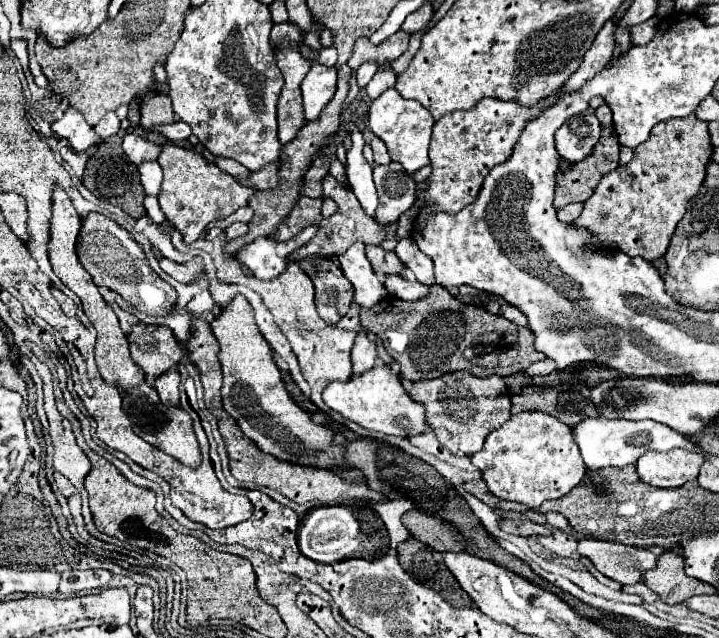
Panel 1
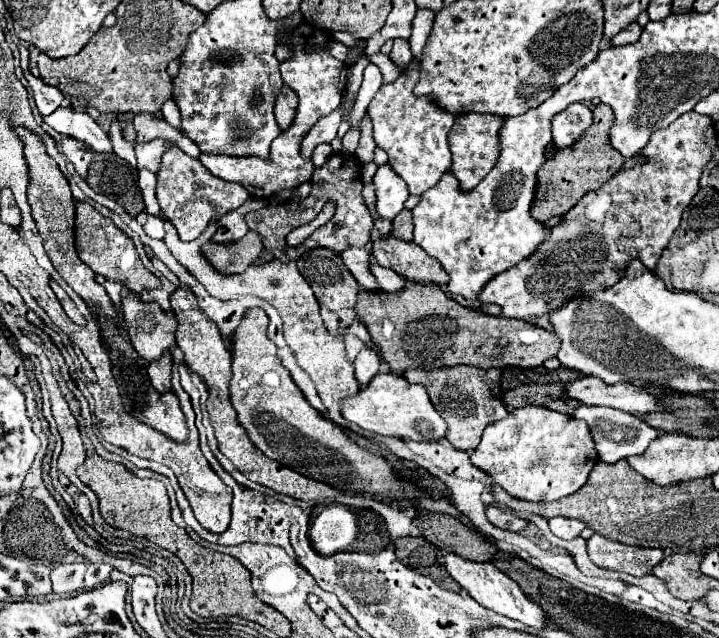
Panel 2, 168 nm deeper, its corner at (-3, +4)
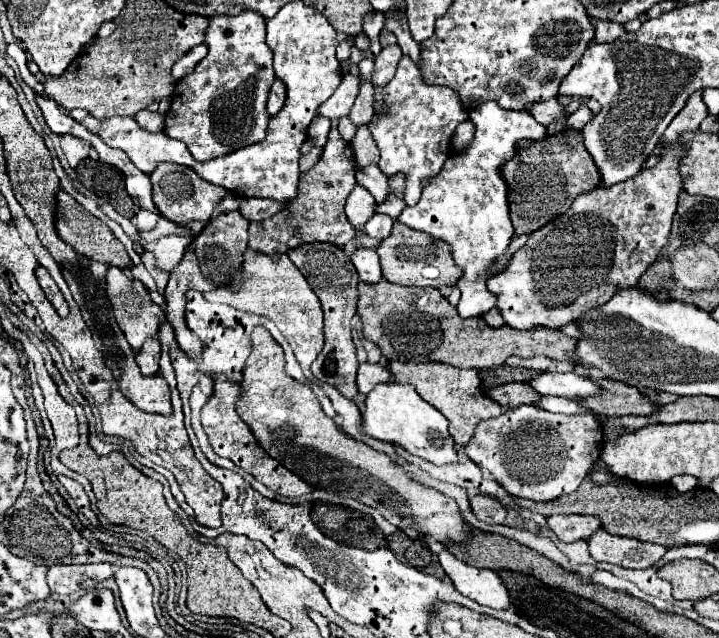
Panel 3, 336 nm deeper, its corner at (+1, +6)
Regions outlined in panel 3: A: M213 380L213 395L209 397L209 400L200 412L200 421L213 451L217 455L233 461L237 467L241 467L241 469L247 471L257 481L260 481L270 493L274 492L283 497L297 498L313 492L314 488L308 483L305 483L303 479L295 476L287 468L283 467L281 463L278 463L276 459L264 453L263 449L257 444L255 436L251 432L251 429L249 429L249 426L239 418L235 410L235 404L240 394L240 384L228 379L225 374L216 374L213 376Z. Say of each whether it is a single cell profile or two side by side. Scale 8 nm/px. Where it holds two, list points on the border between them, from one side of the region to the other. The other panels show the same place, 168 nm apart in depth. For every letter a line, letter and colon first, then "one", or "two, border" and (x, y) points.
A: one

